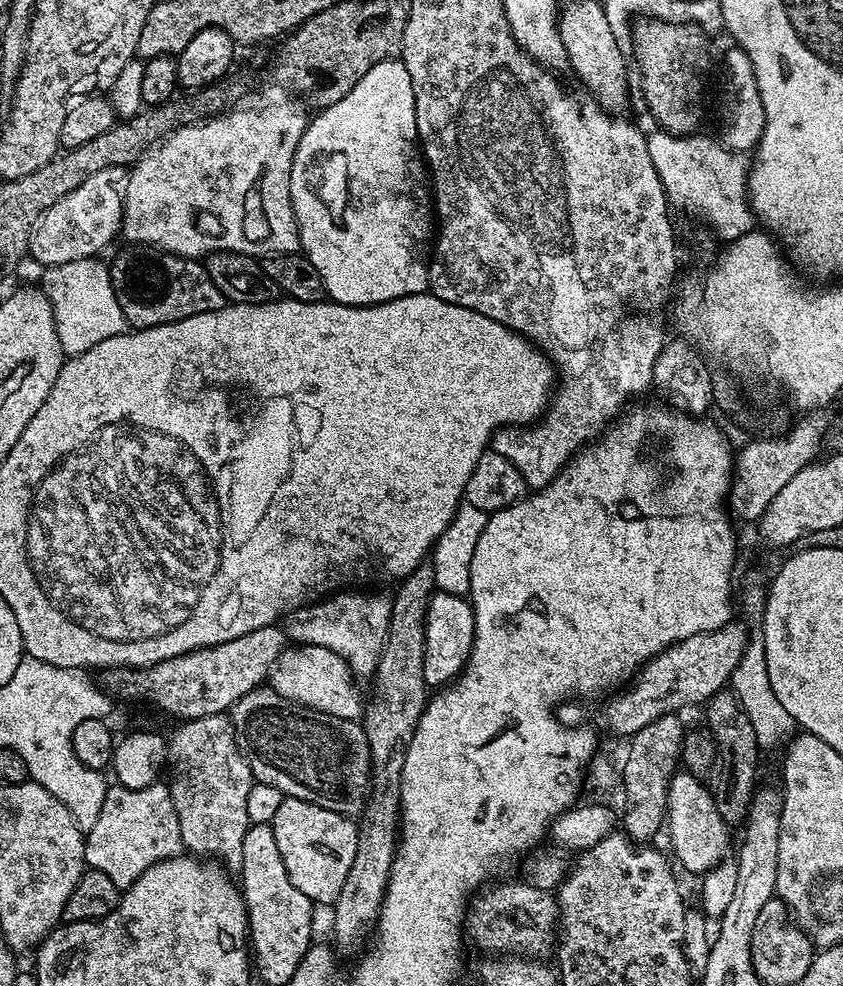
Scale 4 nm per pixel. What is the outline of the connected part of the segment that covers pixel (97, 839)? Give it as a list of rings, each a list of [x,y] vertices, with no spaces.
[[[155,782],[144,789],[128,789],[121,786],[109,787],[102,802],[102,814],[98,822],[84,837],[84,862],[88,868],[96,868],[114,886],[127,890],[150,866],[163,860],[181,855],[178,810],[170,798],[167,783]]]

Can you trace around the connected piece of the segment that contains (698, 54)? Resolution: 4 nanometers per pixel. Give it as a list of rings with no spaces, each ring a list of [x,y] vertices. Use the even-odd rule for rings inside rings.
[[[651,18],[640,23],[631,29],[630,44],[636,47],[644,104],[665,132],[676,136],[693,135],[704,116],[704,75],[708,72],[709,37],[694,24],[669,24],[666,20]]]

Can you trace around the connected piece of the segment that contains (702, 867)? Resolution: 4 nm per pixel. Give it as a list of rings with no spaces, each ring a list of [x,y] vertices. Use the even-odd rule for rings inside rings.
[[[680,770],[672,776],[668,786],[668,805],[666,815],[666,833],[672,843],[671,855],[676,855],[675,863],[685,868],[688,872],[705,874],[716,864],[723,861],[729,855],[728,832],[730,825],[718,814],[711,791],[698,777]]]

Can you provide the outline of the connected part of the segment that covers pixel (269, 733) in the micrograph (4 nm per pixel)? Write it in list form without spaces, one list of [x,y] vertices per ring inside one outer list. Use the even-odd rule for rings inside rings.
[[[261,686],[254,689],[250,694],[246,694],[230,709],[230,719],[234,726],[234,734],[238,742],[238,750],[246,758],[246,762],[250,766],[253,777],[259,783],[268,784],[271,788],[277,788],[281,797],[293,796],[294,798],[302,798],[306,802],[314,802],[314,806],[326,806],[326,810],[334,810],[338,814],[349,818],[356,818],[363,813],[368,806],[368,794],[372,787],[372,755],[370,754],[370,742],[366,742],[366,734],[364,733],[363,723],[347,720],[346,718],[338,718],[334,714],[326,714],[322,710],[314,710],[307,708],[304,704],[297,704],[295,700],[287,700],[276,693],[271,686]]]

